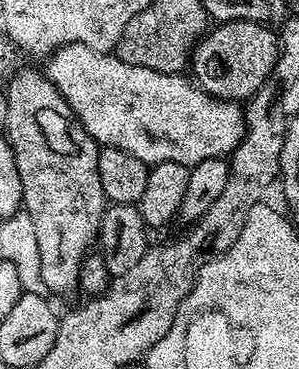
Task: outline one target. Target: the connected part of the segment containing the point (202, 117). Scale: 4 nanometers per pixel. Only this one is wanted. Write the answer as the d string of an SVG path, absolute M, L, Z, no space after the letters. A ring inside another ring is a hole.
M64 44L44 61L43 71L67 102L78 124L91 134L98 145L127 150L144 164L179 162L194 165L207 158L228 157L245 136L245 112L236 100L208 96L184 75L163 74L120 60L113 52L96 52L82 44Z

